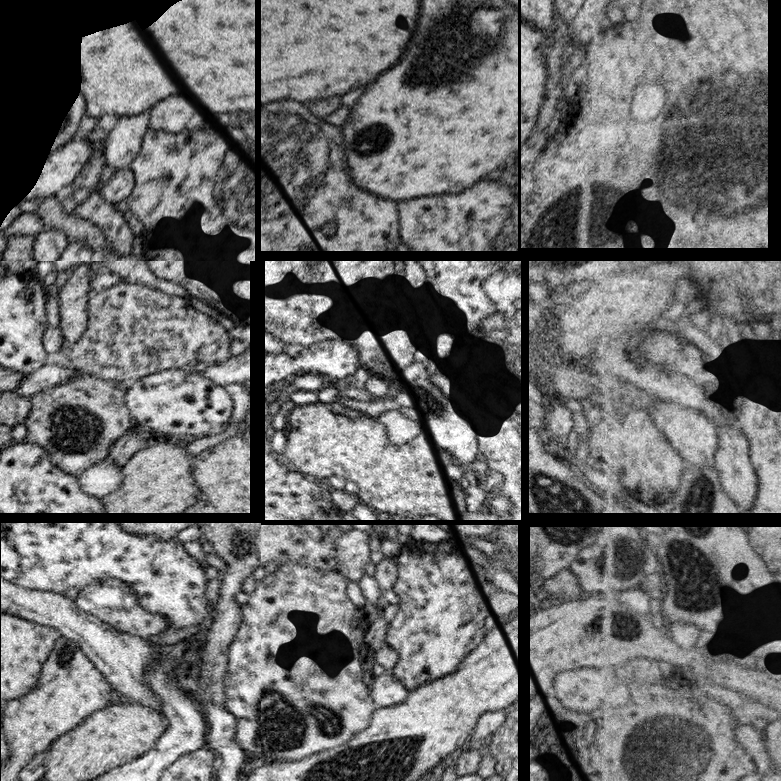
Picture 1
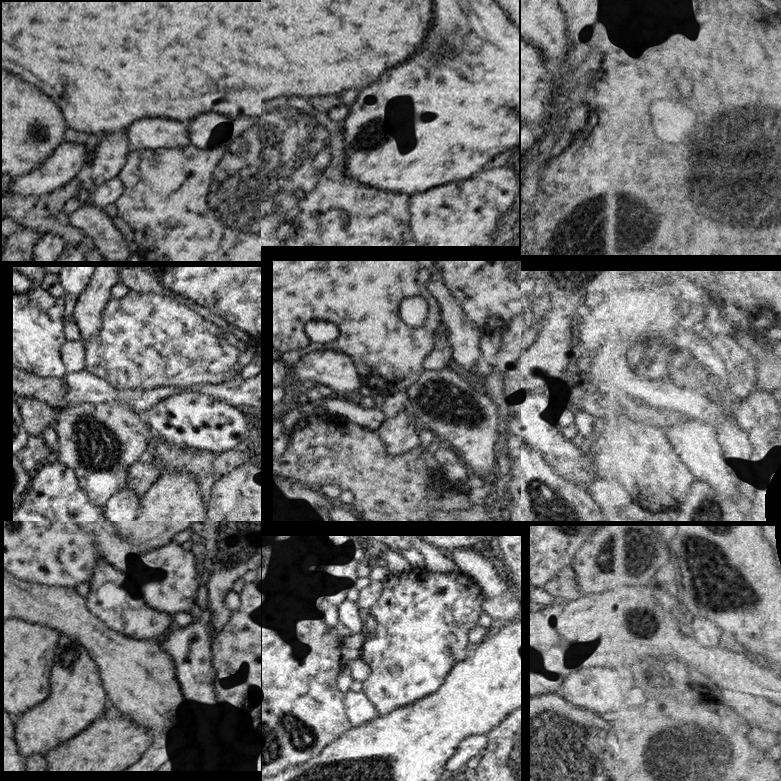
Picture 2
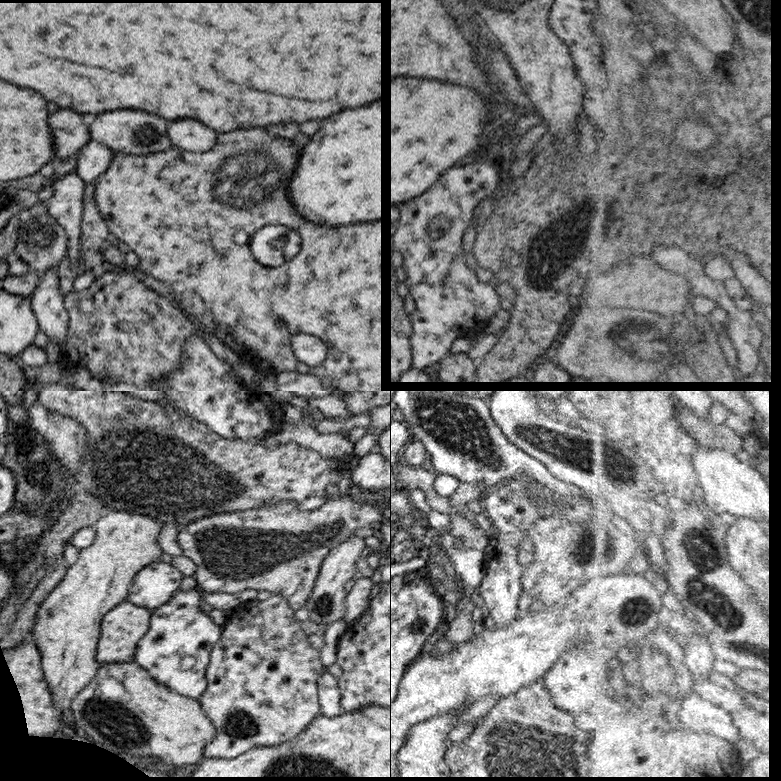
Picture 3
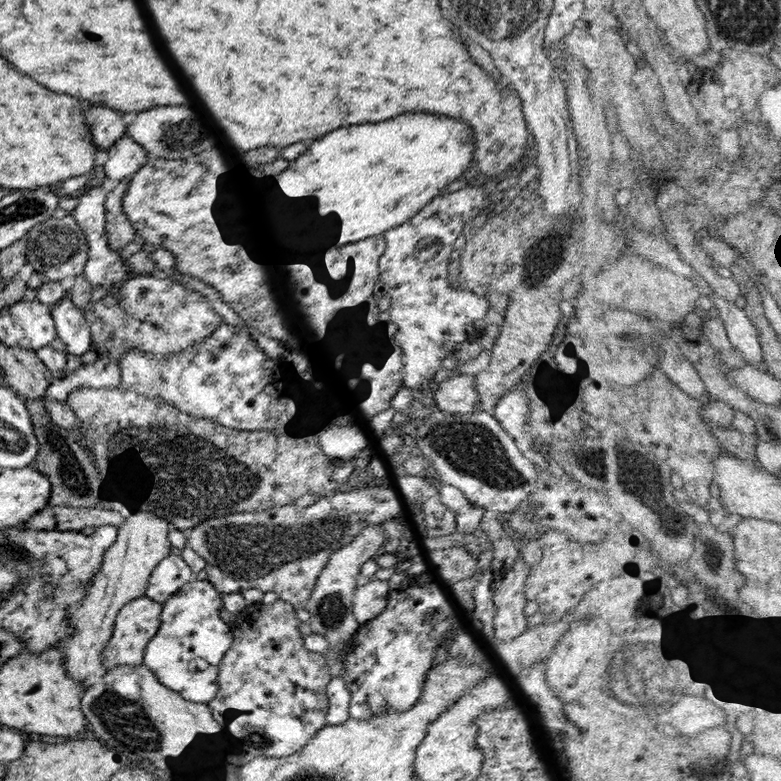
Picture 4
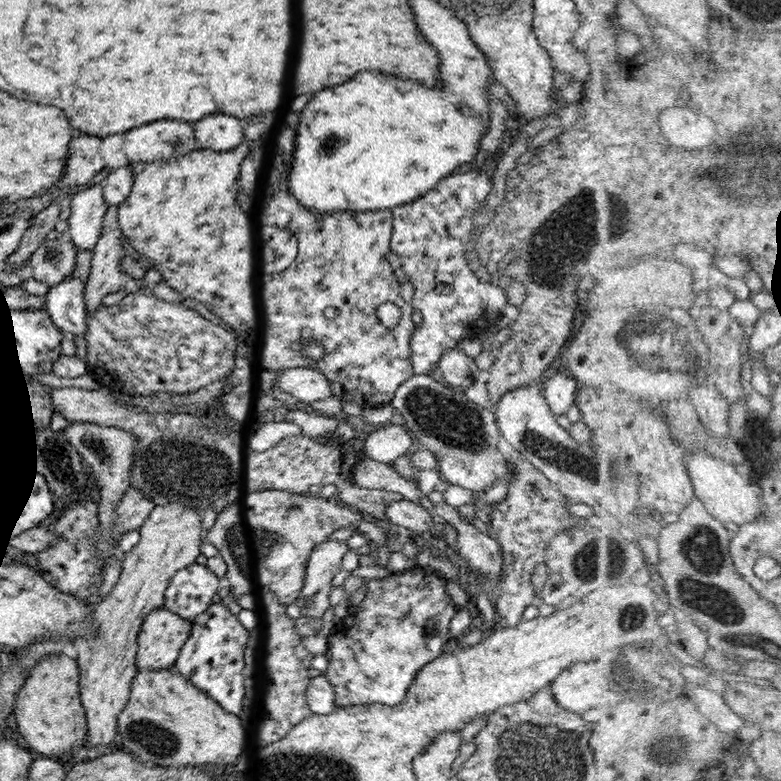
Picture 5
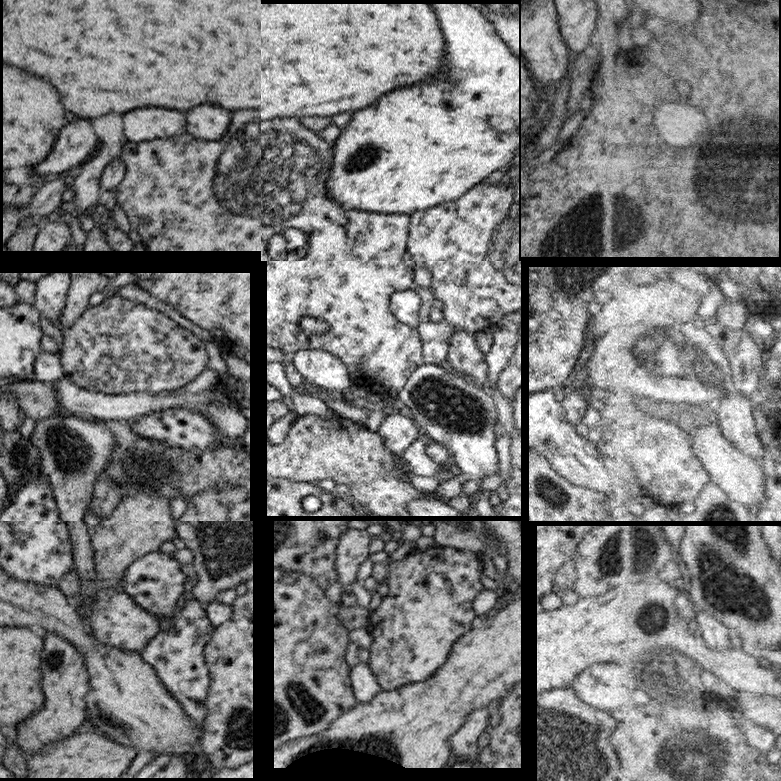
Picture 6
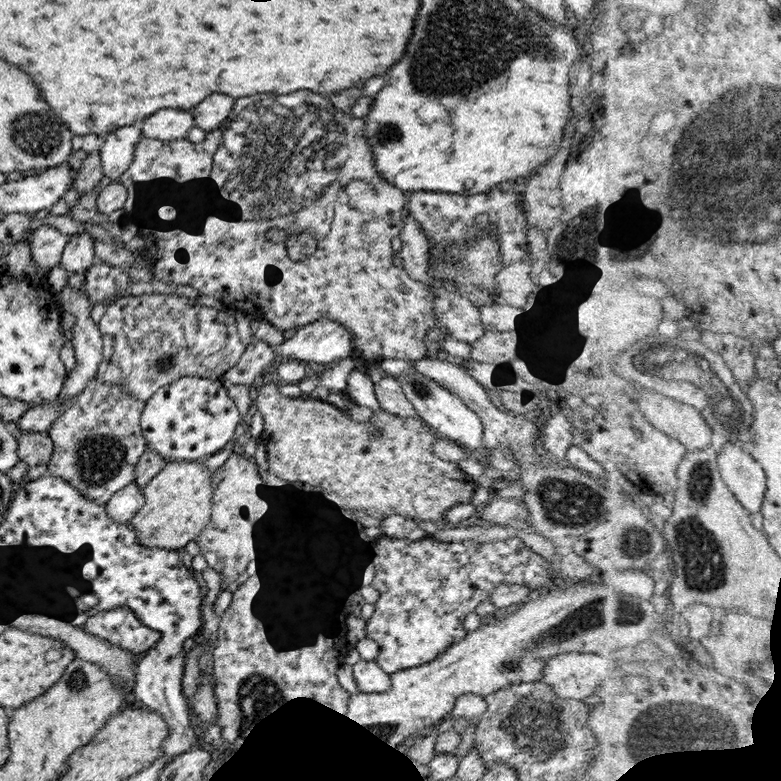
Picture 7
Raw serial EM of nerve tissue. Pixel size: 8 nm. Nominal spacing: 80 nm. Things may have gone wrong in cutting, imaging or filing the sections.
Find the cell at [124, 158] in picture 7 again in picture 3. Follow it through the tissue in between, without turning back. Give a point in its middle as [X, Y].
[65, 208]

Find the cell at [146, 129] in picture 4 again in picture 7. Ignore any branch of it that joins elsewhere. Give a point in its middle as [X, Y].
[164, 125]

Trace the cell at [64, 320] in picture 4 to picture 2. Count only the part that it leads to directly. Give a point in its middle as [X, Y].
[74, 277]

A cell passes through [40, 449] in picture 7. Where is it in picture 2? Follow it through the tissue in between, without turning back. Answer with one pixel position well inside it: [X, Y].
[36, 416]

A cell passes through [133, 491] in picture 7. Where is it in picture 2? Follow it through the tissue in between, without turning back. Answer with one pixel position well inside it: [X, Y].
[121, 509]

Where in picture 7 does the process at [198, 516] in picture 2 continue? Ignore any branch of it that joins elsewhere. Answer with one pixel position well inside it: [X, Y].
[176, 506]

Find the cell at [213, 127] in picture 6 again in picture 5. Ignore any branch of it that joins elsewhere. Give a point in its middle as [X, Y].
[218, 133]

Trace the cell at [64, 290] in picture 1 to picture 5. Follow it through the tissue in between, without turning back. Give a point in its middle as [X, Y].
[106, 277]

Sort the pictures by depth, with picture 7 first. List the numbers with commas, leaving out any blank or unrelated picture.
7, 1, 2, 6, 5, 3, 4

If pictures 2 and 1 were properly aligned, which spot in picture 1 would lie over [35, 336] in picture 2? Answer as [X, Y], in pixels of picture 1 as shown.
[16, 328]

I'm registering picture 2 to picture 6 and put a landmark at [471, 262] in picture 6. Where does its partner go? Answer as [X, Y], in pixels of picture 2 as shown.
[477, 266]

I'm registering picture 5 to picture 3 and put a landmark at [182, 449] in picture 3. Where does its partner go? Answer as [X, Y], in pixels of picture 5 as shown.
[211, 450]

